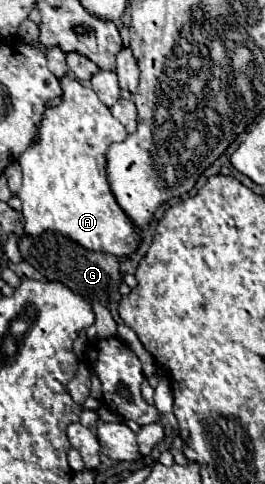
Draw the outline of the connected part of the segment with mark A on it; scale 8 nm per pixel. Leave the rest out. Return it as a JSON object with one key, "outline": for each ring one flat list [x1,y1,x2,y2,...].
{"outline":[[67,74,61,78,61,86,63,86,63,104,45,110,43,120,37,124,35,142,19,158,19,164,23,168,23,186,19,190,19,200,23,202,21,214,25,220,23,232,33,238,43,236,45,232,53,232,81,244,85,250,105,252,117,258,129,258,141,244,141,230,135,228,131,218,117,204,109,188,107,160,105,160,109,144,123,142,127,132,123,124,117,118,113,118,109,108,97,98,97,94,91,88,81,86,77,78]]}

